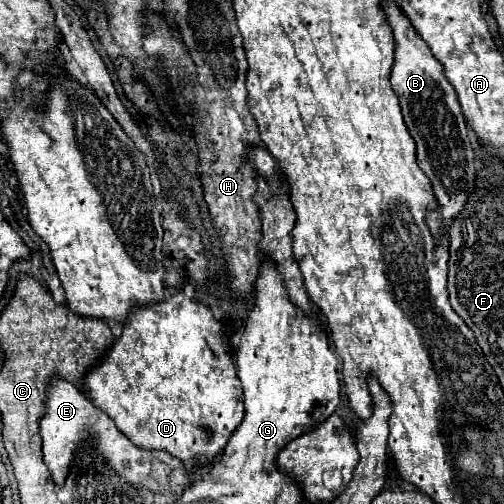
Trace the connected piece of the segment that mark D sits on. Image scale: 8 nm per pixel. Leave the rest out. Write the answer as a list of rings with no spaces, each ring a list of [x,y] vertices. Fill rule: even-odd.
[[[183,293],[159,303],[135,305],[127,315],[121,337],[83,375],[83,389],[91,403],[105,411],[137,447],[167,451],[183,459],[185,467],[193,467],[195,459],[199,459],[199,465],[207,465],[225,449],[227,439],[243,419],[241,381],[223,333],[223,321],[215,319],[207,305],[187,299]],[[205,425],[211,427],[211,437],[203,433],[201,427]]]

